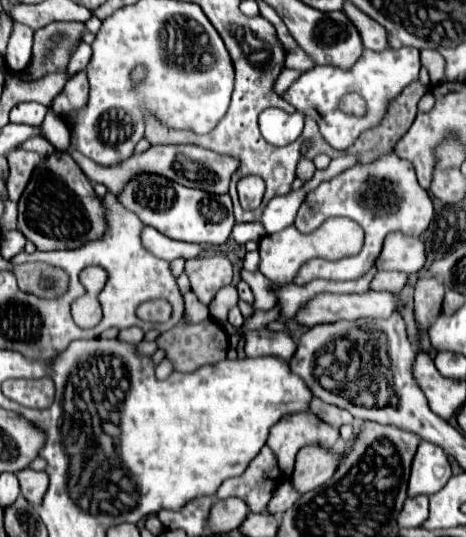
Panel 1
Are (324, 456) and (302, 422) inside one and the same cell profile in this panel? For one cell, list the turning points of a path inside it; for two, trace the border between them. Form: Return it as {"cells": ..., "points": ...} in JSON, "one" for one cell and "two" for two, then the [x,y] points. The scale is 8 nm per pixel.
{"cells":"two","points":[[289,478],[292,476],[297,453],[305,445],[313,444],[314,442],[322,442],[322,444],[327,444],[328,446],[337,444]]}

